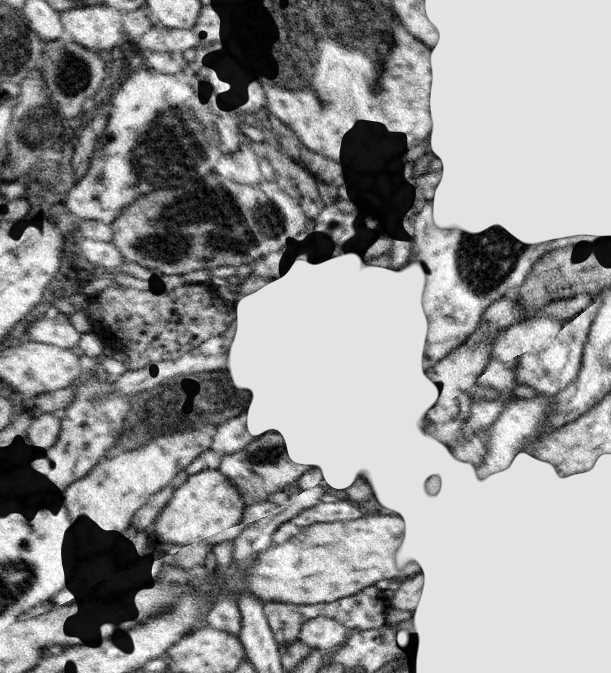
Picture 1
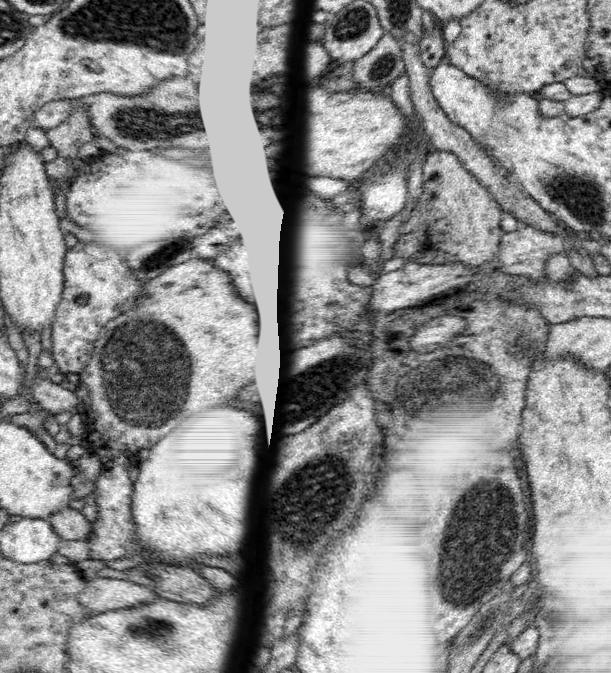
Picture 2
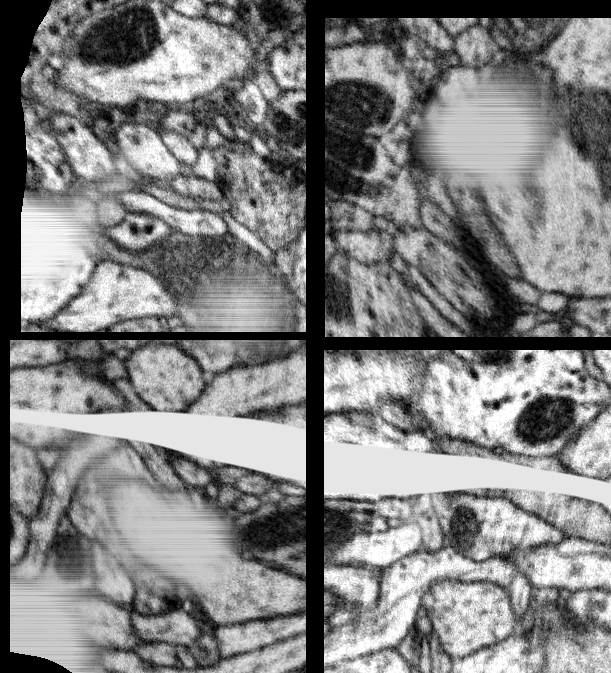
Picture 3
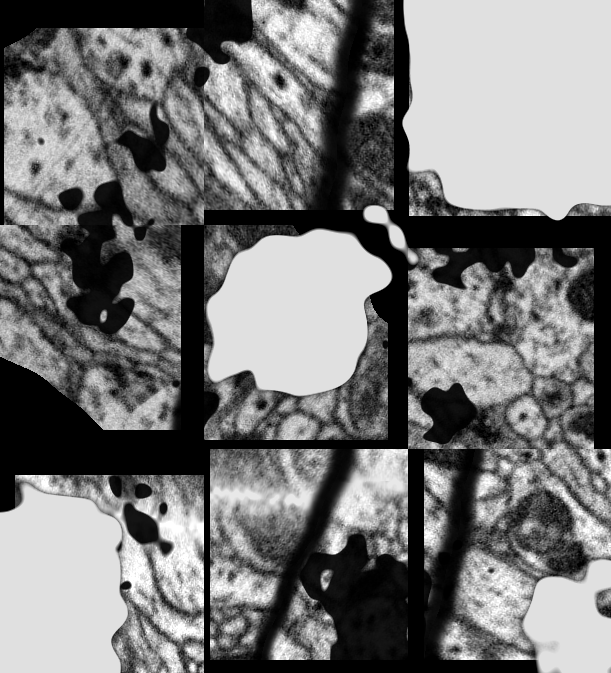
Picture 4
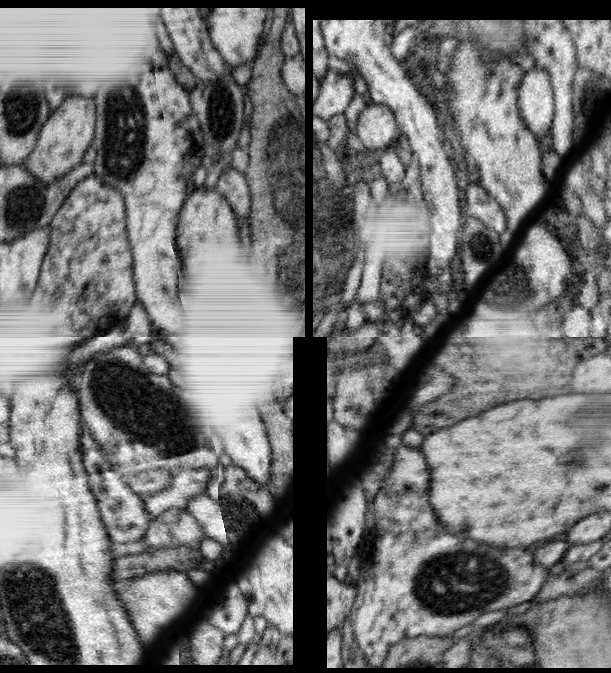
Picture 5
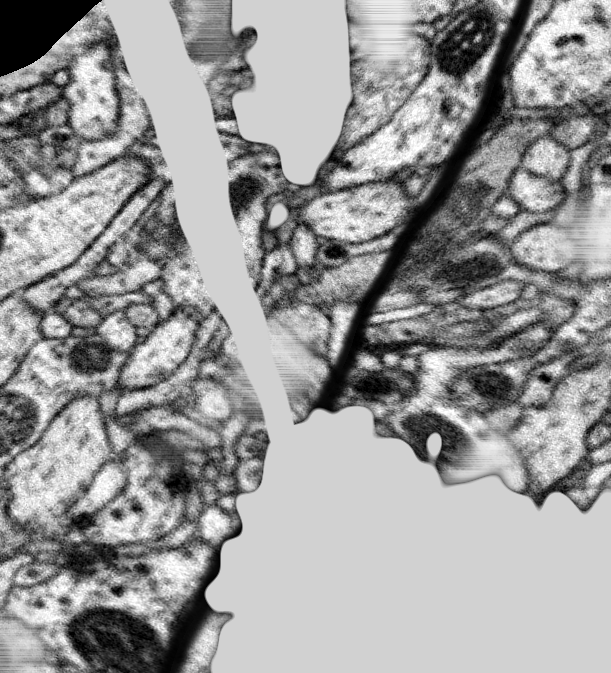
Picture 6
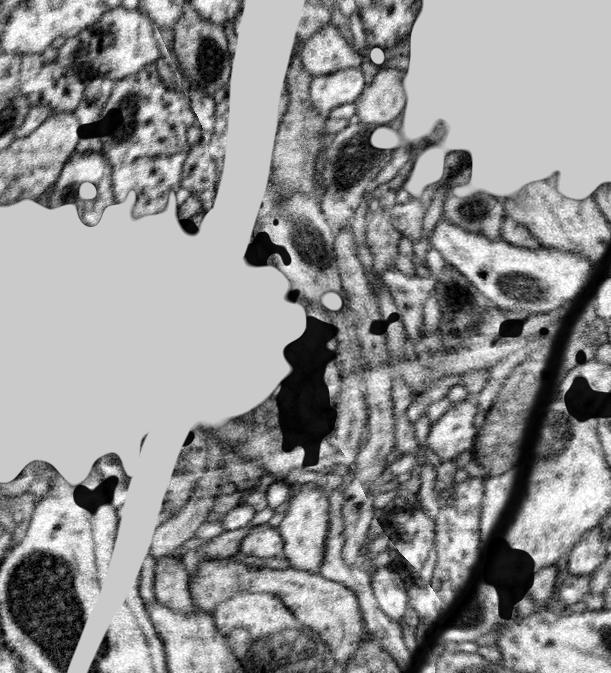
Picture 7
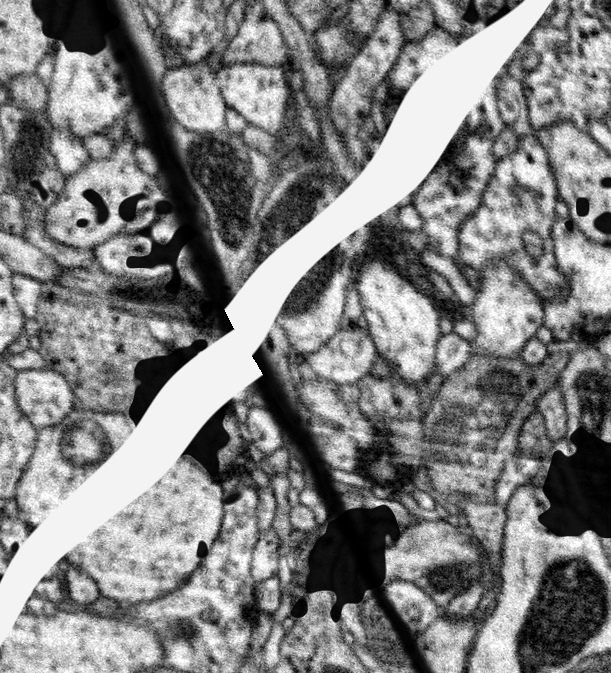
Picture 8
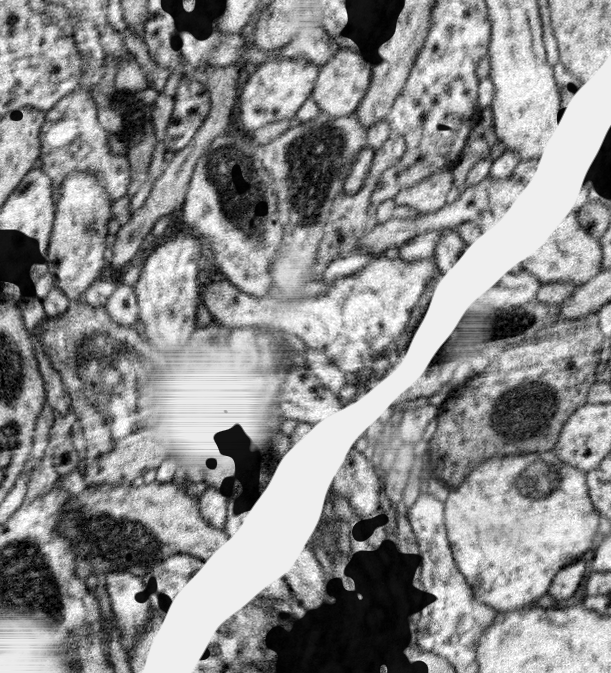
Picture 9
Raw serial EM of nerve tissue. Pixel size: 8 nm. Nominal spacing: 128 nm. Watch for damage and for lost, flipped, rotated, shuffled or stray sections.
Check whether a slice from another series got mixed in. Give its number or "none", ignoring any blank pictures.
2

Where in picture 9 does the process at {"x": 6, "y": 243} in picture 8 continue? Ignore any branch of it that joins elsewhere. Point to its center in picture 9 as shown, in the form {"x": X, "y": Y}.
{"x": 589, "y": 300}

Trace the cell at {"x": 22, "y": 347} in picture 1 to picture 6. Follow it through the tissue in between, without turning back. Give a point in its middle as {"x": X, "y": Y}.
{"x": 549, "y": 248}

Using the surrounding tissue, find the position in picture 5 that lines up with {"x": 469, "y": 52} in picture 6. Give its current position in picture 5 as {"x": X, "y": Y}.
{"x": 139, "y": 137}

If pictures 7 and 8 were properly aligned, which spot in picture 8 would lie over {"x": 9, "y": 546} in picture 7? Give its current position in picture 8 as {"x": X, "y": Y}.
{"x": 610, "y": 543}

